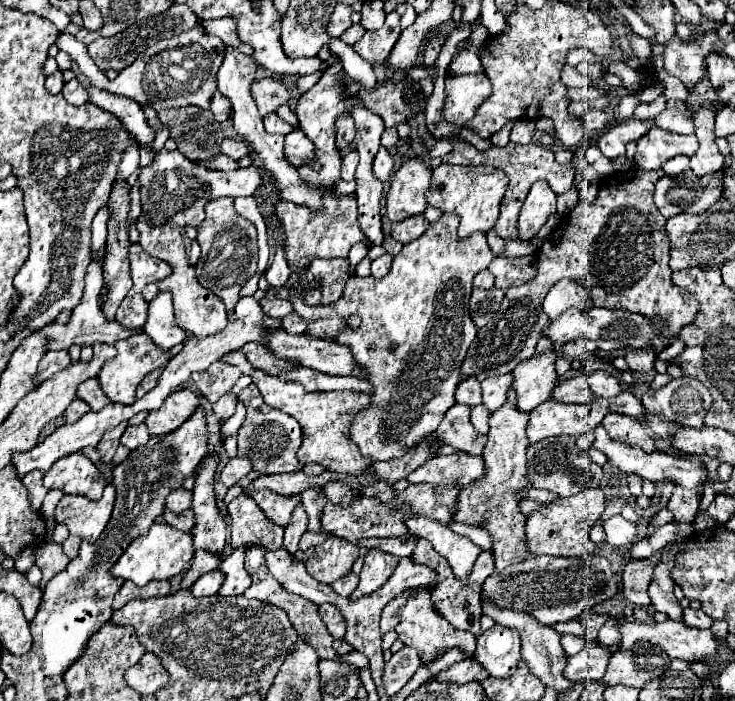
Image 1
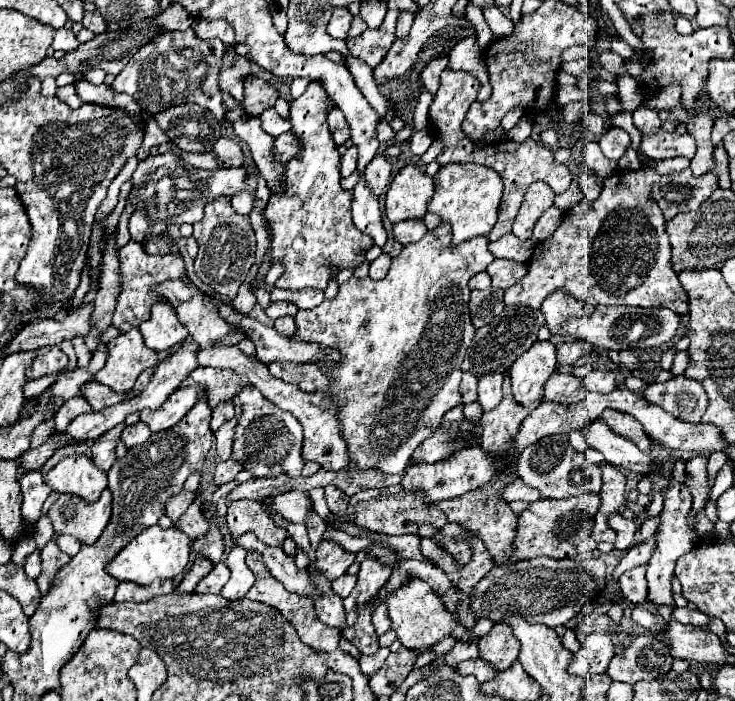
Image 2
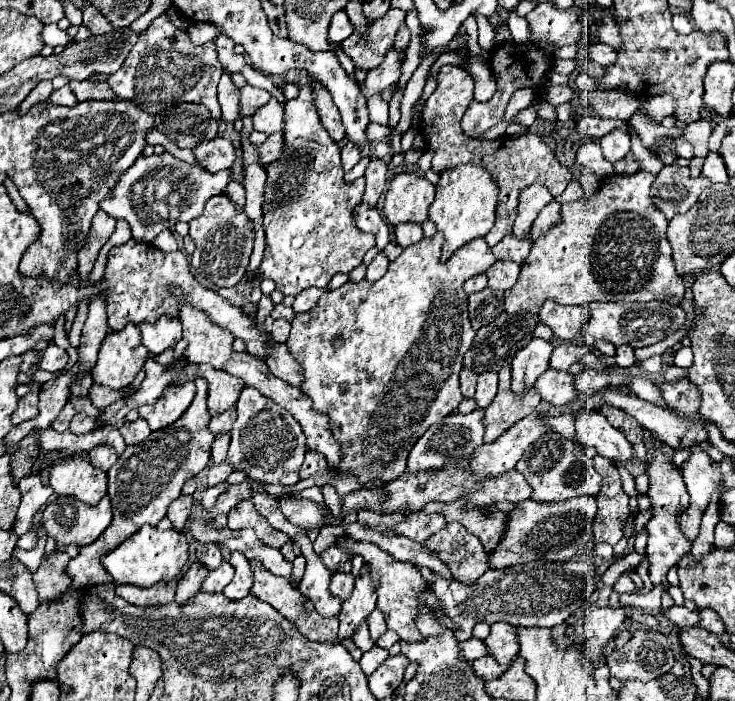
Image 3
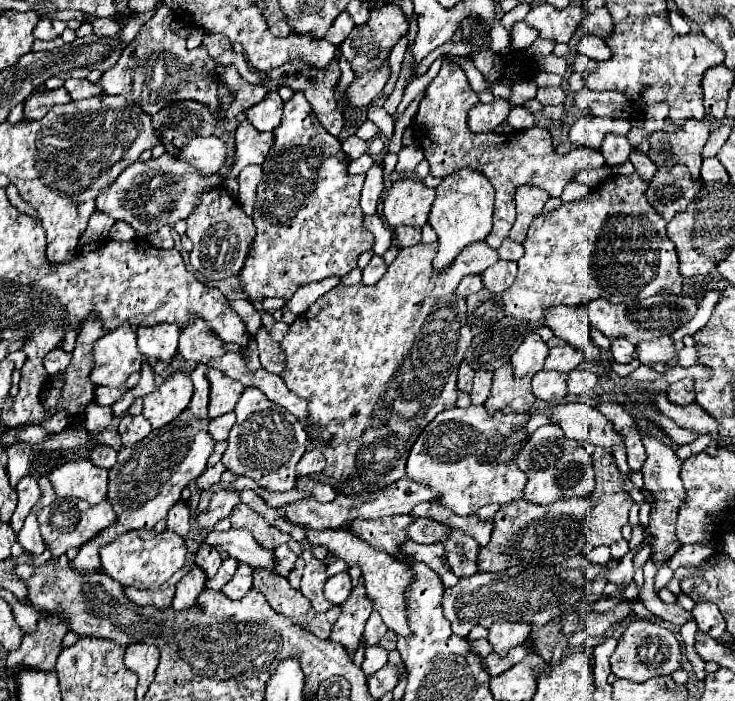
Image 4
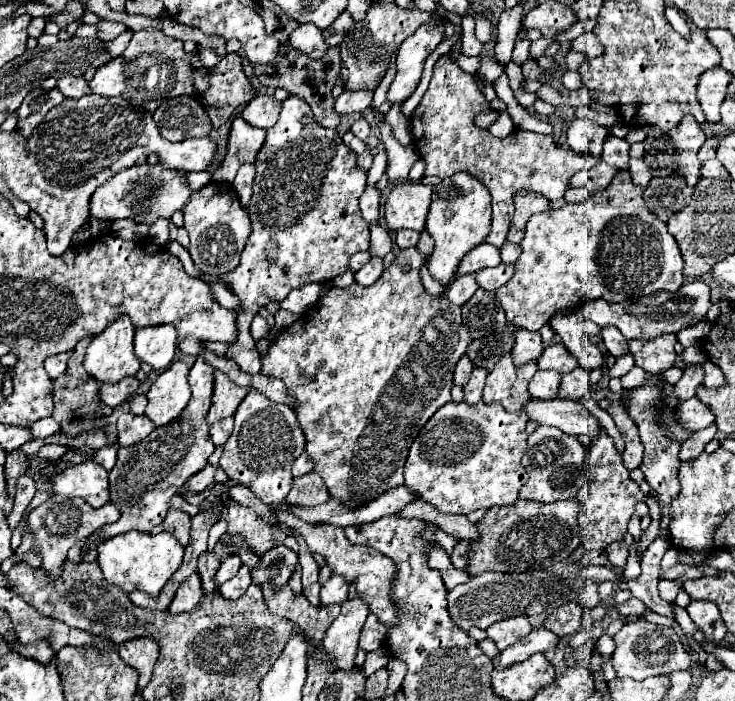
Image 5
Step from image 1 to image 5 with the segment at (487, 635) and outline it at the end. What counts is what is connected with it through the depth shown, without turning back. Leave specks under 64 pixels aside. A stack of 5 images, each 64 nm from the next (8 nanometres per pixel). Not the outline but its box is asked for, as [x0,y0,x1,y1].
[486,616,532,652]

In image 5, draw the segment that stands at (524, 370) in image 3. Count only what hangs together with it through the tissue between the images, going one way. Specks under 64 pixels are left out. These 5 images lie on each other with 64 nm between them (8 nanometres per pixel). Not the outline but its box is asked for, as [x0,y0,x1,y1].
[512,330,544,366]

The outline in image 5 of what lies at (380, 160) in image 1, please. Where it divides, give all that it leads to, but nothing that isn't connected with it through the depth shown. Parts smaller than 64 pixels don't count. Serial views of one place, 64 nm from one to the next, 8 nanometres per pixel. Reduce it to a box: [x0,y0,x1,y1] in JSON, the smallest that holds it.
[360,186,380,224]

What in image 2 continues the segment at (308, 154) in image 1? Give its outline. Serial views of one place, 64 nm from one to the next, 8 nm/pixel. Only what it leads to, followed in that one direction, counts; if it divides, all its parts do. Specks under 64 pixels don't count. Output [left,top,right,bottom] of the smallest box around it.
[276,132,302,162]

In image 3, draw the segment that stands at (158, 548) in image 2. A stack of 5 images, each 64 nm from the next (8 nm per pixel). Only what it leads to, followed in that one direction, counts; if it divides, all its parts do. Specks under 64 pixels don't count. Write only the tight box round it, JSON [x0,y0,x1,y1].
[102,526,188,588]

